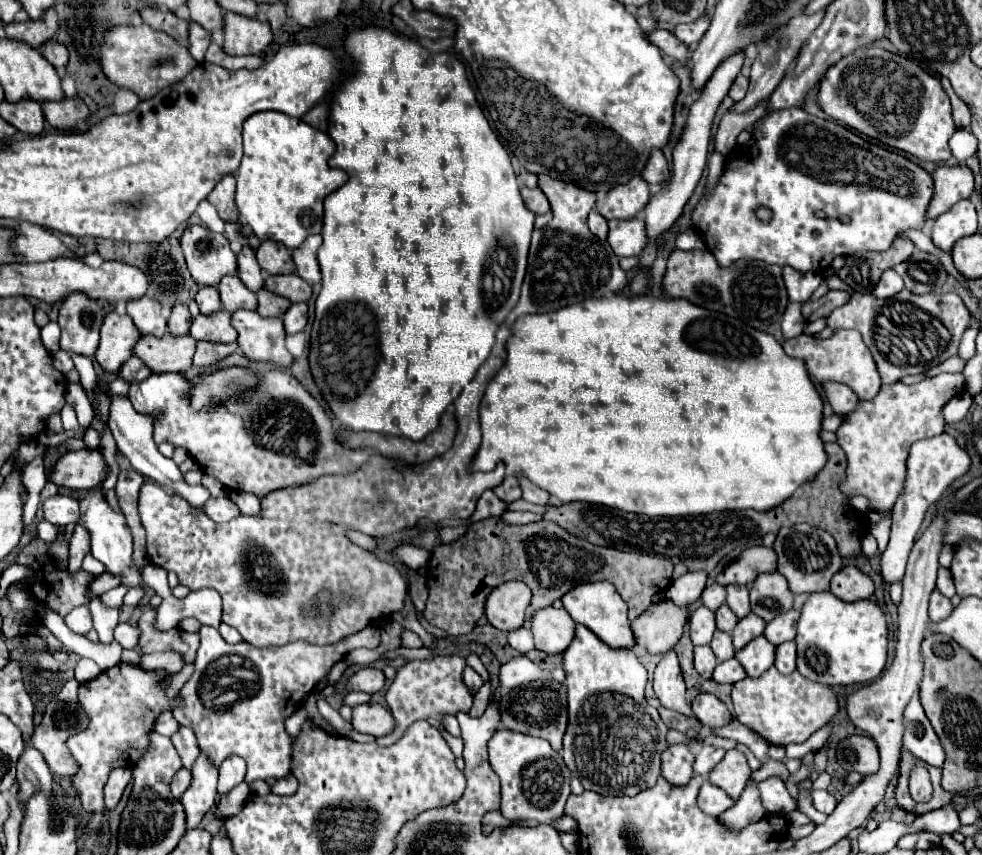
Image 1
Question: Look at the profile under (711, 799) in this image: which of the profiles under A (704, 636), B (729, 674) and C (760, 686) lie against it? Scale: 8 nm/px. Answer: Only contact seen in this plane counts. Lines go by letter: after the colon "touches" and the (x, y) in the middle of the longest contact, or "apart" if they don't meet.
A: apart
B: apart
C: apart

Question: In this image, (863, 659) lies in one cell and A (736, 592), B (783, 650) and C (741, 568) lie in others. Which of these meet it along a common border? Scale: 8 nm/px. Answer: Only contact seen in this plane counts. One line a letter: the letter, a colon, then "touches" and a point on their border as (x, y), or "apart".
A: apart
B: touches (796, 654)
C: apart

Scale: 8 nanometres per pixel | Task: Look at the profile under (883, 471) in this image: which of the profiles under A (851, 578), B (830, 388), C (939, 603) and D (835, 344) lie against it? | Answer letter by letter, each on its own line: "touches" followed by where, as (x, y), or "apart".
A: apart
B: touches (852, 409)
C: apart
D: touches (873, 396)

